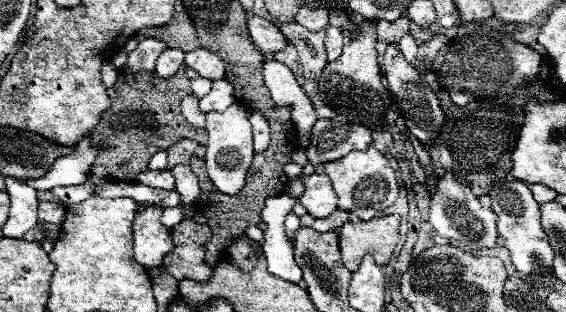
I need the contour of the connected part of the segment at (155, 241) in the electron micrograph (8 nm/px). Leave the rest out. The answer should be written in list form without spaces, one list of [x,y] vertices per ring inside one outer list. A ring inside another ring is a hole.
[[[145,206],[139,208],[133,220],[133,238],[135,238],[135,260],[145,268],[161,266],[163,256],[171,252],[173,240],[171,230],[161,224],[163,208]]]

